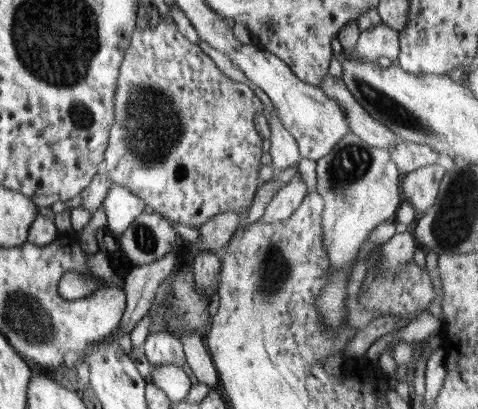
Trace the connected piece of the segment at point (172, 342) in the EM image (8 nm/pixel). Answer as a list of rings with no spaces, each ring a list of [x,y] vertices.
[[[172,330],[149,334],[146,337],[143,352],[150,368],[158,368],[162,364],[184,366],[187,362],[181,338],[172,334]]]

